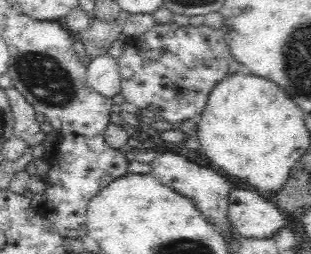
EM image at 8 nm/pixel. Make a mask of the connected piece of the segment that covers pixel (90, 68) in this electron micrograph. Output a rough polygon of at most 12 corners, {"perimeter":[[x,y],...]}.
{"perimeter":[[107,53],[92,58],[86,79],[111,99],[121,94],[120,70]]}

